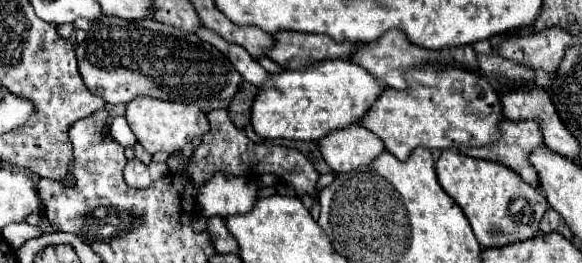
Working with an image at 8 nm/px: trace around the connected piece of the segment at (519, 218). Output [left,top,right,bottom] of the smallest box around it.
[436,149,548,247]

